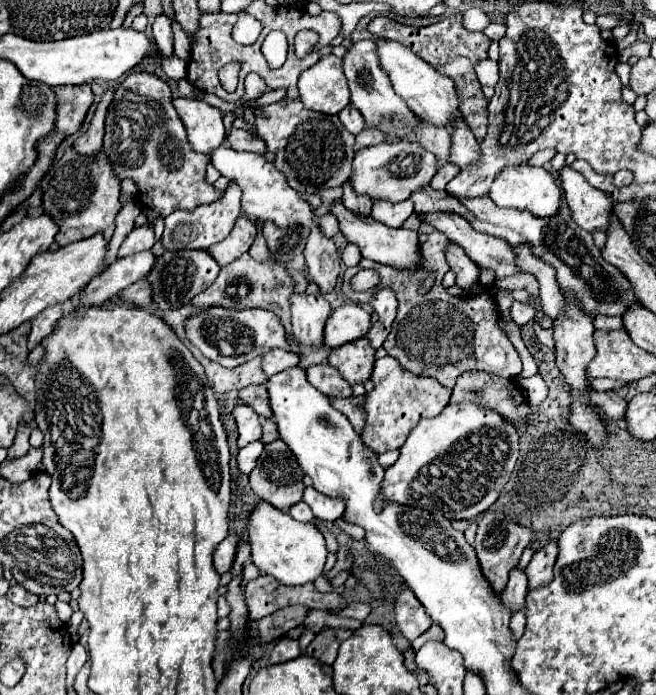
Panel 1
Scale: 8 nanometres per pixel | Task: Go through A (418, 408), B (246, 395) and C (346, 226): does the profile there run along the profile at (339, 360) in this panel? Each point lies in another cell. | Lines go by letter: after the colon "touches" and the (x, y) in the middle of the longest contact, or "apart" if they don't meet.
A: touches (372, 369)
B: apart
C: apart

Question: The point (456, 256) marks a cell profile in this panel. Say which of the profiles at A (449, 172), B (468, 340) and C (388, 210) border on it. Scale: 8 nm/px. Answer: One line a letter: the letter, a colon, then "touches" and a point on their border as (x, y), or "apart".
A: apart
B: touches (444, 254)
C: apart

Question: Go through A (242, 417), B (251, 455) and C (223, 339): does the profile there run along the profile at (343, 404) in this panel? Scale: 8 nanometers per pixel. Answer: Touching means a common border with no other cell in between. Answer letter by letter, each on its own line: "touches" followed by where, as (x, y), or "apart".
A: apart
B: apart
C: apart

